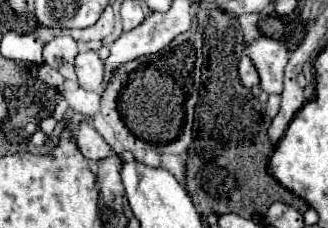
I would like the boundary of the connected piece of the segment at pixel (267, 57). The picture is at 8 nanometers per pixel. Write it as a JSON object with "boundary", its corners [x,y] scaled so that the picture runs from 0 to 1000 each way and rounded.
{"boundary":[[[787,162],[750,197],[744,232],[768,259],[793,329],[793,382],[811,408],[860,408],[860,338],[878,276],[872,206],[841,171]]]}

